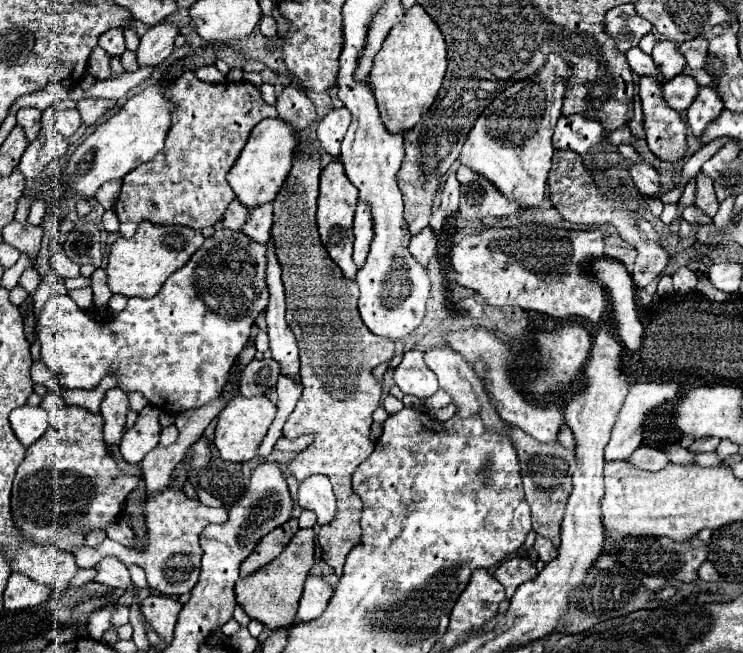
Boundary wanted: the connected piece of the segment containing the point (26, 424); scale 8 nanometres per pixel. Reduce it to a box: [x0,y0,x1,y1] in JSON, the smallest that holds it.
[10,406,50,448]

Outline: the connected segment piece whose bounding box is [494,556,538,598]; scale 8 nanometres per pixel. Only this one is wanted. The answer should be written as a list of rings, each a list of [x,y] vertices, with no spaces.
[[[516,556],[512,560],[506,560],[494,572],[494,578],[506,588],[506,598],[512,598],[512,594],[520,584],[534,580],[536,576],[538,576],[538,570],[528,556]]]

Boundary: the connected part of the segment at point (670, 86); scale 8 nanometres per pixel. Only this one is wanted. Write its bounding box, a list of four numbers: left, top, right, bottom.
[662,74,700,112]

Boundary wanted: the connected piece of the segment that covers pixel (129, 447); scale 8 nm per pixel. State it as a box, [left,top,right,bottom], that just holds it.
[120,406,160,464]

